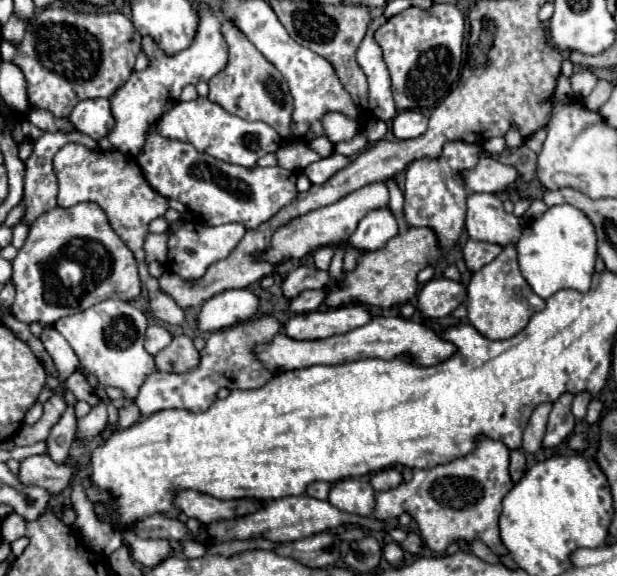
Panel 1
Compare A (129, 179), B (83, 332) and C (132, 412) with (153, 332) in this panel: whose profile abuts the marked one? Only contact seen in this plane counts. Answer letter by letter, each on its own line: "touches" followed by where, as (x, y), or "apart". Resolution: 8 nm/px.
A: touches (159, 322)
B: touches (144, 341)
C: apart

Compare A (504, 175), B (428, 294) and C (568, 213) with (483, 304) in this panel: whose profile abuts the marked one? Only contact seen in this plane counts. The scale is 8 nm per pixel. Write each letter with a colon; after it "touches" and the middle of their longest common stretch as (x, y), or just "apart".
A: apart
B: touches (466, 293)
C: touches (523, 276)

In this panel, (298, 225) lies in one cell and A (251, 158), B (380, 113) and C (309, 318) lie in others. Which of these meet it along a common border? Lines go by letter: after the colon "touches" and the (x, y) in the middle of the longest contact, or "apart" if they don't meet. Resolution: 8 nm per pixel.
A: apart
B: apart
C: apart

